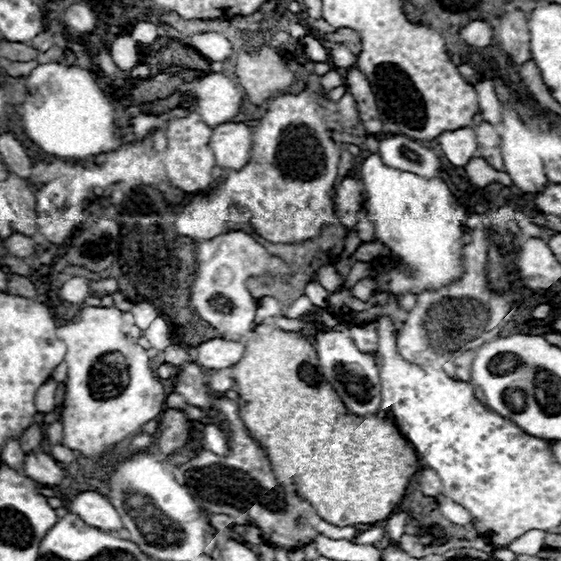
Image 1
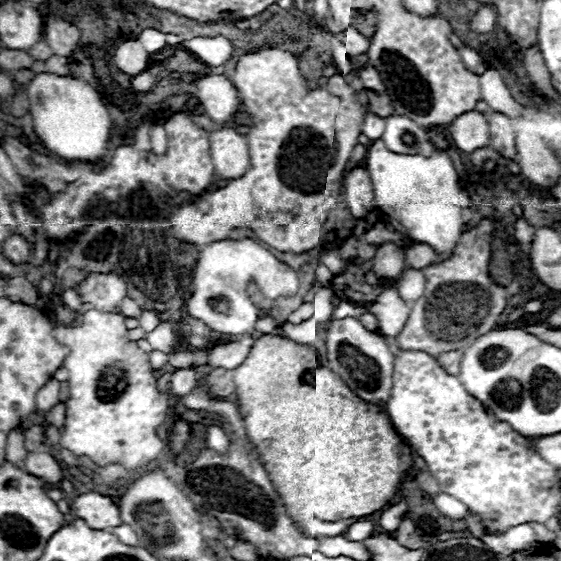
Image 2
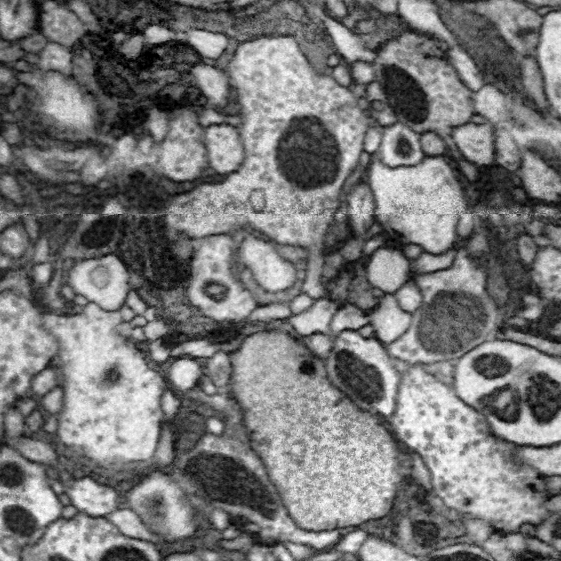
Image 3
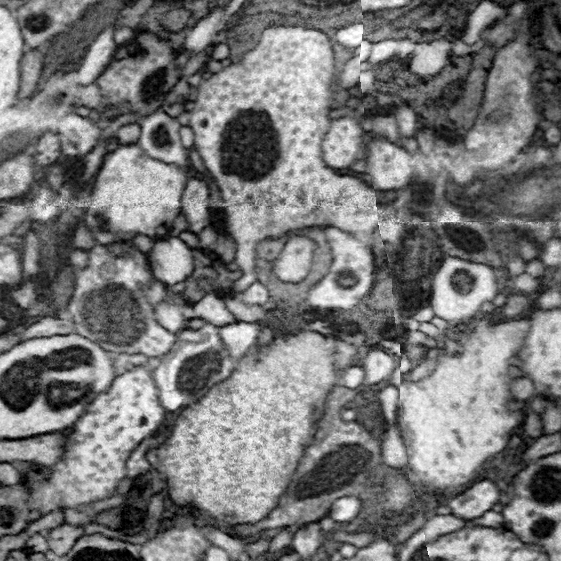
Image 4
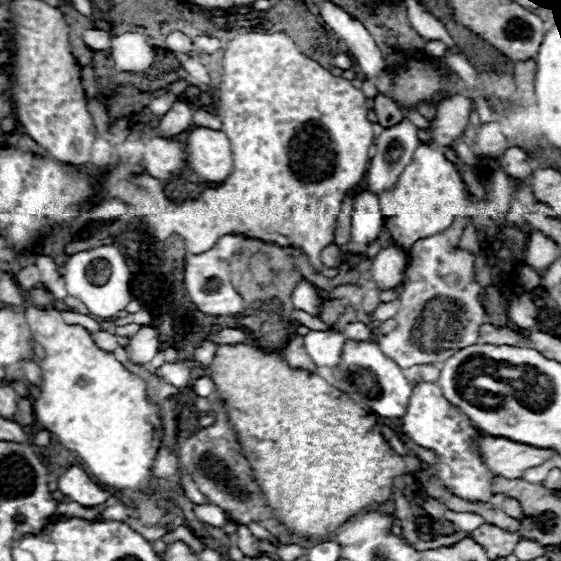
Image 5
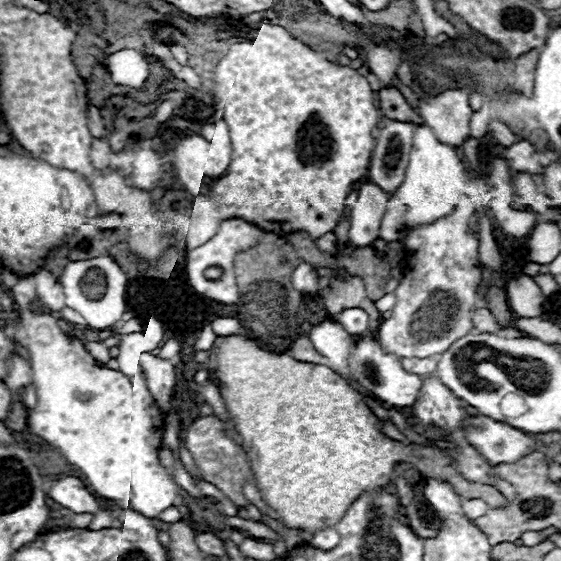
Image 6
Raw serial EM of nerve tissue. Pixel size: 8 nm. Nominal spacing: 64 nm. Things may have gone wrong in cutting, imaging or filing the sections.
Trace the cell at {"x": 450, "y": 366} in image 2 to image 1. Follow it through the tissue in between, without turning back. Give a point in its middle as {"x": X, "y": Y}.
{"x": 463, "y": 362}

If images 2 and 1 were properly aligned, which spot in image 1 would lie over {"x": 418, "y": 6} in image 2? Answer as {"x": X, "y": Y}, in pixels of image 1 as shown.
{"x": 411, "y": 21}

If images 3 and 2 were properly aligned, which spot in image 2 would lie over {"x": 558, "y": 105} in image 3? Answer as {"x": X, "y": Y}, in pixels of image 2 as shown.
{"x": 559, "y": 95}

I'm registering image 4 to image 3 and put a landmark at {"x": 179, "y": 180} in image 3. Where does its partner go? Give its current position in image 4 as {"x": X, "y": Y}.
{"x": 382, "y": 188}

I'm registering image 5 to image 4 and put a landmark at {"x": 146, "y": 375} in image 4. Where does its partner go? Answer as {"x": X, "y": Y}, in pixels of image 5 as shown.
{"x": 413, "y": 383}

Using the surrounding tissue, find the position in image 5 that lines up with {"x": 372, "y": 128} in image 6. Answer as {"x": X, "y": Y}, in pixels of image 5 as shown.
{"x": 369, "y": 139}

